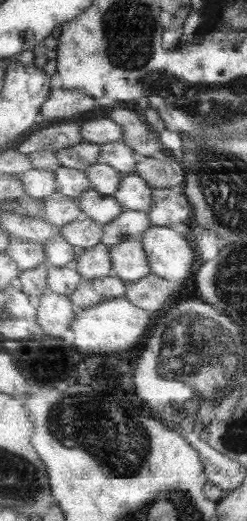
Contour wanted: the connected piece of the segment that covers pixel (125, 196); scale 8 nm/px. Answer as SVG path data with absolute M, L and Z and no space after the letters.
M140 173L126 174L116 197L126 210L150 213L154 206L154 189Z

